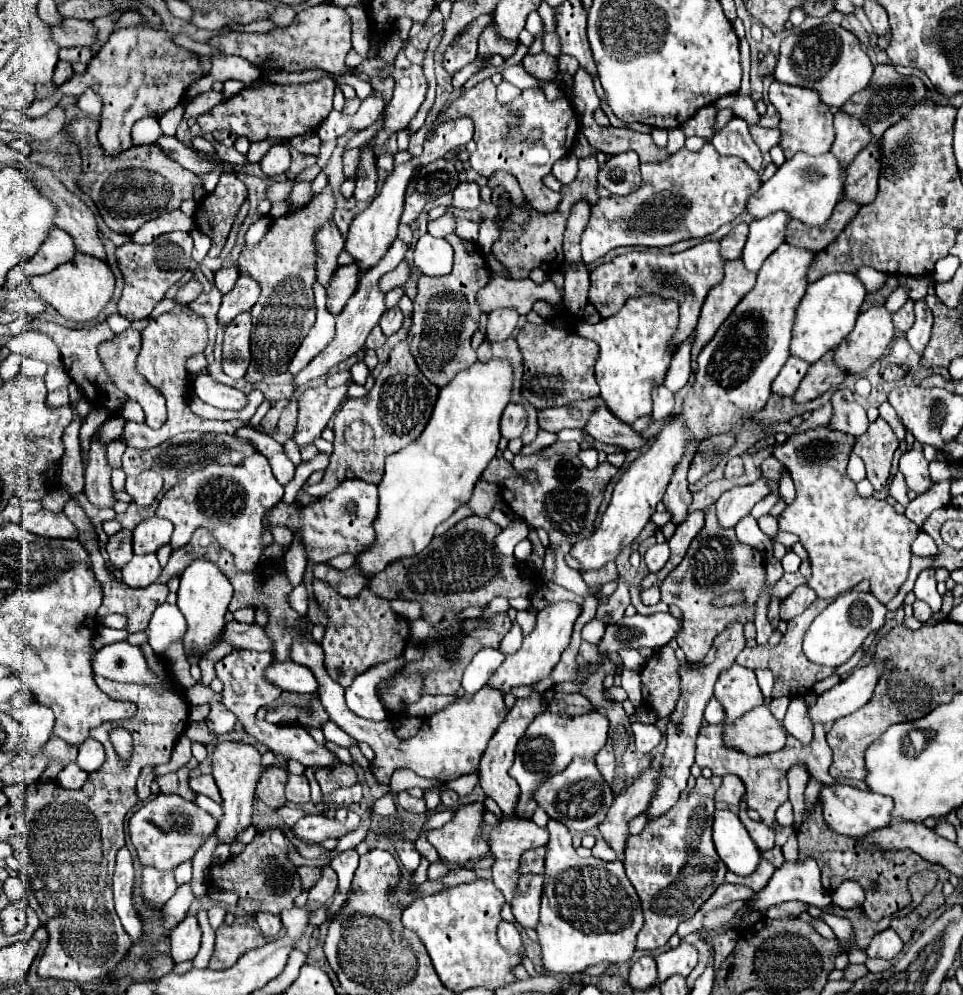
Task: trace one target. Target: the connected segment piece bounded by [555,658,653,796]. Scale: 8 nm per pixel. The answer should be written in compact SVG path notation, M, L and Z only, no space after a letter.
M605 660L605 668L599 668L595 674L591 674L591 678L587 678L583 684L579 682L563 682L563 684L557 684L555 686L555 692L565 692L565 694L582 694L597 708L599 708L599 712L609 720L609 740L607 740L607 744L599 750L599 754L595 756L595 762L597 762L597 768L599 768L599 772L603 774L603 778L605 778L605 782L611 786L611 790L613 790L613 794L617 796L617 794L621 794L625 788L629 788L651 764L653 764L653 756L651 754L641 754L641 752L637 752L637 748L635 748L635 742L633 742L633 734L631 734L631 720L629 720L629 714L625 714L625 710L623 710L623 706L617 702L617 704L609 704L605 698L603 698L603 678L607 676L607 674L615 674L617 672L617 668L619 668L619 664L617 662L613 662L613 660Z

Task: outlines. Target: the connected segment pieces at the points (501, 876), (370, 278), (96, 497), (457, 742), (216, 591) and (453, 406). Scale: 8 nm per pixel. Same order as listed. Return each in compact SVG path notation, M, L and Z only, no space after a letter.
M503 818L503 822L499 822L497 828L489 828L483 826L483 834L489 840L491 846L491 856L495 856L495 864L493 864L493 882L495 886L503 892L505 900L511 902L513 900L513 886L517 884L517 866L519 866L519 858L525 850L537 848L537 846L545 846L549 842L549 830L547 828L539 828L537 824L533 824L533 820L515 820L515 818Z
M397 238L397 240L393 242L393 246L389 248L389 252L381 258L381 262L379 262L373 270L367 270L365 274L361 274L361 280L359 280L359 286L357 286L355 294L349 298L349 302L345 304L343 312L337 316L337 334L335 334L333 342L331 342L319 356L315 356L299 374L293 376L292 383L297 384L299 387L305 386L309 384L311 380L315 380L315 378L327 374L335 364L347 360L349 356L353 356L355 352L359 352L359 350L363 348L365 338L369 336L369 332L373 330L373 326L379 322L381 314L387 310L387 306L385 306L385 292L381 292L379 280L381 280L381 276L383 276L385 272L391 272L393 268L399 266L399 262L405 258L405 252L407 252L407 246Z
M97 430L91 438L89 464L85 466L85 496L93 506L111 508L115 498L111 494L111 468L107 466L107 446L101 442Z
M303 616L297 624L301 638L293 640L291 646L291 660L299 662L301 666L307 666L317 684L319 684L319 696L321 696L321 704L325 706L329 720L335 722L343 732L347 732L351 738L355 738L357 742L365 742L373 748L375 758L371 762L371 774L377 780L377 784L387 786L391 780L391 774L397 768L409 768L415 774L423 776L423 778L435 778L435 780L455 780L459 776L478 773L480 759L487 742L493 736L493 730L497 730L497 726L503 722L503 718L507 716L509 708L503 702L503 694L497 690L489 690L489 686L485 686L481 692L477 694L465 694L461 696L457 702L445 706L443 710L439 710L437 714L429 716L421 730L417 732L417 736L409 738L409 740L399 740L391 728L391 722L383 720L383 722L373 722L373 720L365 720L355 716L347 704L345 704L345 696L343 696L343 686L337 684L325 670L323 666L323 650L319 644L311 642L307 638L307 616Z
M195 560L183 574L181 574L181 586L177 592L177 608L185 616L187 630L183 634L183 650L193 654L203 654L205 650L213 648L213 644L221 638L225 630L225 612L231 602L233 588L229 580L213 566L209 560Z
M489 360L487 364L475 362L469 370L463 370L445 388L441 388L431 420L427 422L421 436L403 450L387 456L385 474L379 482L379 512L377 520L373 522L375 542L367 546L367 550L357 554L355 560L355 566L359 568L361 576L373 578L375 574L391 566L395 560L415 556L421 550L425 550L433 540L435 528L443 520L447 520L459 506L469 502L475 482L481 478L483 470L497 452L497 444L501 438L499 420L503 408L509 404L511 382L513 372L505 360Z

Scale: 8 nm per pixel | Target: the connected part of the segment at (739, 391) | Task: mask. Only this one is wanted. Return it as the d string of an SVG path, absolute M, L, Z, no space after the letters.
M781 244L761 266L761 270L757 272L757 284L755 288L735 306L735 310L731 312L731 316L723 322L721 330L717 330L713 342L709 342L709 346L705 346L705 350L701 350L697 364L699 370L695 374L695 382L689 390L689 394L683 400L683 408L677 420L673 420L671 424L667 424L657 440L649 446L647 452L643 452L639 458L635 458L631 462L631 466L621 474L619 482L615 484L613 490L613 498L609 502L607 512L603 514L603 522L601 526L597 526L595 534L591 538L585 538L581 542L577 542L571 548L571 556L577 558L585 570L597 570L601 566L605 566L607 562L615 560L617 554L623 550L625 544L631 544L637 534L643 530L643 526L649 522L651 514L655 512L657 502L663 498L667 484L671 482L673 470L679 466L679 462L683 460L689 442L701 442L707 436L715 436L715 434L725 434L731 428L735 428L737 424L741 424L743 420L747 420L751 414L759 412L765 408L767 398L771 394L771 382L773 378L779 374L781 366L785 364L785 360L789 358L789 338L791 338L791 326L793 326L793 314L795 308L799 304L799 300L805 294L807 288L807 280L805 274L813 262L815 254L809 254L805 250L797 250L789 244Z

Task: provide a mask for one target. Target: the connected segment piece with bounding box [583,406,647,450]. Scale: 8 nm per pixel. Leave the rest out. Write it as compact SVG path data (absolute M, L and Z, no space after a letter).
M597 406L593 410L593 414L589 416L583 430L597 442L617 444L627 450L641 448L647 444L647 440L643 440L629 424L617 422L617 418L613 418L613 414L609 414L609 410L605 410L605 406Z

